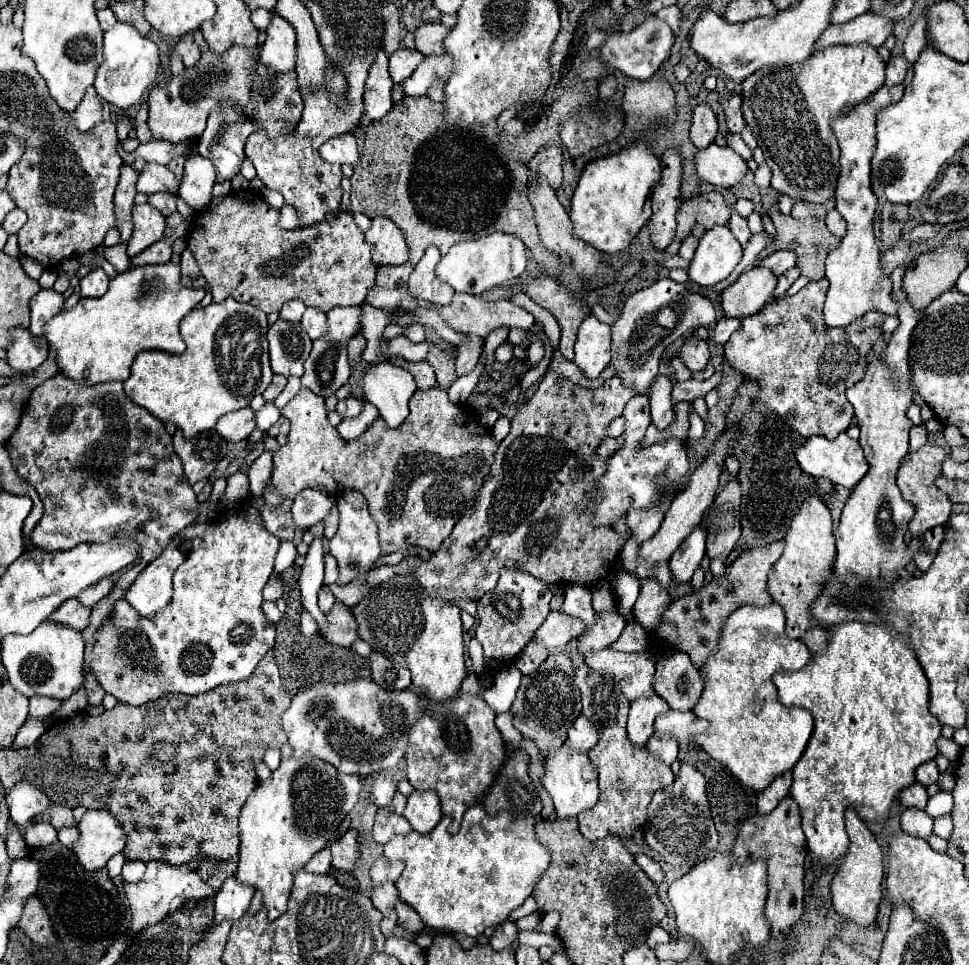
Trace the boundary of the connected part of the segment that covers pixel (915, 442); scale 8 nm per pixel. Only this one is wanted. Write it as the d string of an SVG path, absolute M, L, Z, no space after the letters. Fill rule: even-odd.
M924 425L912 427L910 429L910 451L920 449L924 443L926 443L926 427Z

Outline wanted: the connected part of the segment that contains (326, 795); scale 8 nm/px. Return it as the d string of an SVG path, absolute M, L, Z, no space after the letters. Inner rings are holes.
M312 755L282 759L272 779L260 781L240 813L240 861L236 879L264 893L268 919L286 911L292 873L302 869L312 855L324 849L342 819L358 803L362 781L358 775L338 773L336 767Z

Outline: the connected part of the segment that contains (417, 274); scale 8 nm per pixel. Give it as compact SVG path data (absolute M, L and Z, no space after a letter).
M428 247L408 279L408 291L416 299L426 299L434 305L450 305L454 289L450 289L448 283L438 281L438 277L434 275L434 267L438 265L440 259L442 259L440 251L436 247Z

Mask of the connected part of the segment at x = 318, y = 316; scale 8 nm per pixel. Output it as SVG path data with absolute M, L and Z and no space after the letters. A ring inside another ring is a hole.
M306 307L306 313L300 323L312 341L322 339L322 335L326 335L326 313L318 311L316 307Z

